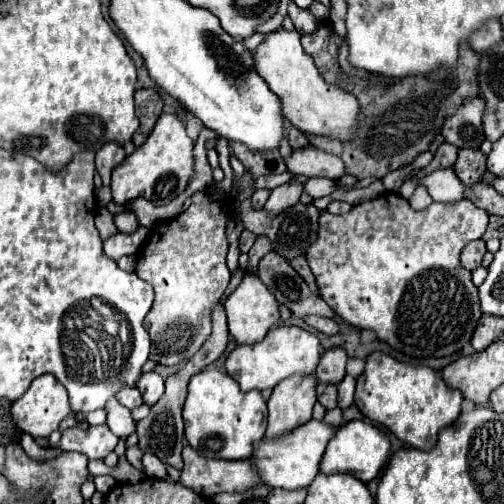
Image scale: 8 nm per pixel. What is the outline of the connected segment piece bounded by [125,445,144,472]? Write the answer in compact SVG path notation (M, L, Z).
M137 445L132 446L126 450L127 460L138 470L143 472L143 466L141 464L141 458L143 457L144 452L139 449Z

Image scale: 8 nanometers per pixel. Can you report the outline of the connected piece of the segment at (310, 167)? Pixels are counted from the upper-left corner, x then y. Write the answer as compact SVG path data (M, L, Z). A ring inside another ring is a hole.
M307 146L303 150L295 150L287 160L287 170L295 176L323 176L323 178L331 178L331 180L339 180L343 178L345 172L345 164L329 154L323 152L315 146Z

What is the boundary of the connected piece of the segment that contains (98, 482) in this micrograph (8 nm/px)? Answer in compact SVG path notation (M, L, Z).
M110 475L96 476L93 479L96 490L103 493L104 495L108 494L109 491L116 486L115 479Z

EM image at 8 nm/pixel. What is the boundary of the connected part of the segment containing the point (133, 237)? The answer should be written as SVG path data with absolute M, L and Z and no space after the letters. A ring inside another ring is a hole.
M139 228L137 232L133 234L115 234L111 236L111 240L107 240L103 244L103 250L105 254L111 258L111 260L119 260L123 256L129 256L129 254L137 254L137 250L141 248L141 244L145 242L149 234L149 228Z

